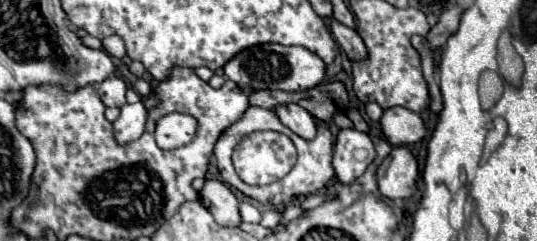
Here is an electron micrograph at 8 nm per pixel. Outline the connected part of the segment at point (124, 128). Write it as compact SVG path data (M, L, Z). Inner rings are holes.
M142 102L136 104L124 104L120 118L114 122L114 136L118 144L128 144L132 140L138 140L144 134L146 126L146 114Z

